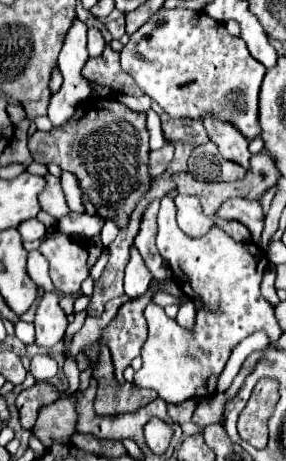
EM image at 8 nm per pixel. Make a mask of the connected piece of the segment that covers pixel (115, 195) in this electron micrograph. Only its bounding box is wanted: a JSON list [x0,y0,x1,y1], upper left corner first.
[28,99,154,229]

